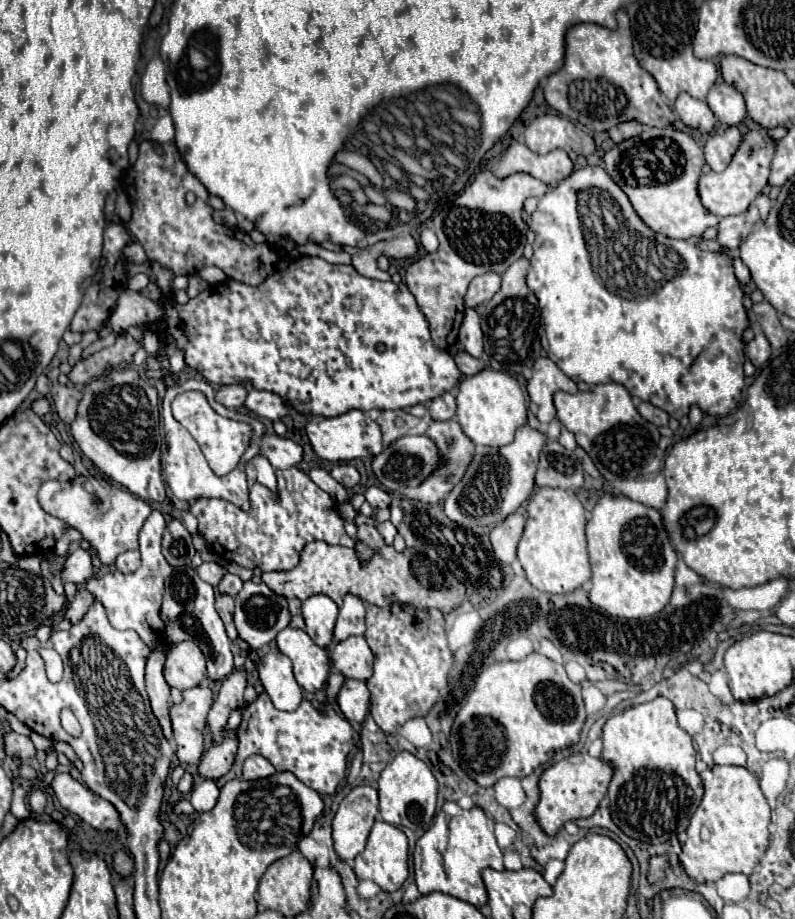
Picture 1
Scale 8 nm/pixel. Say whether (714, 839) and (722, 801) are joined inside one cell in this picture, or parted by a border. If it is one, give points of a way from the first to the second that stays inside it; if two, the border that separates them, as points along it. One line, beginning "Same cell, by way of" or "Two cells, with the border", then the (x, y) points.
Same cell, by way of (726, 833)

